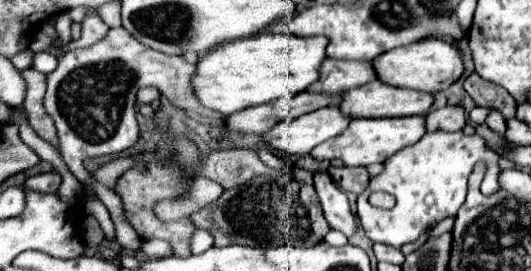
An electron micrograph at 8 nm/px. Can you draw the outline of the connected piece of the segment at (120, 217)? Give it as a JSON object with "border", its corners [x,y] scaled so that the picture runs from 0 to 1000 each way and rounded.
{"border":[[[234,100],[207,107],[203,129],[162,181],[143,181],[113,210],[109,247],[90,277],[90,336],[83,358],[83,395],[90,424],[105,454],[109,491],[109,557],[117,587],[124,594],[128,624],[147,653],[147,668],[177,705],[203,705],[203,727],[192,742],[215,815],[218,838],[218,889],[237,926],[264,926],[267,882],[245,845],[245,823],[237,823],[230,756],[222,742],[222,720],[196,683],[181,675],[169,638],[158,624],[154,594],[158,579],[185,579],[185,572],[222,572],[234,550],[249,542],[260,520],[260,469],[256,454],[241,454],[241,424],[252,424],[256,387],[256,343],[264,321],[290,314],[305,343],[316,343],[316,373],[347,410],[377,417],[392,439],[422,446],[426,424],[388,402],[373,380],[362,328],[362,284],[369,269],[369,240],[362,255],[358,232],[350,232],[343,210],[298,196],[245,137]]]}

